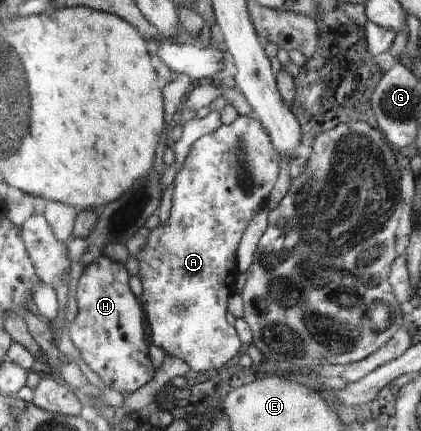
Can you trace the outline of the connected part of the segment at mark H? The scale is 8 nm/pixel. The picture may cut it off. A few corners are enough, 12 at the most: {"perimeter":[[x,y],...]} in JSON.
{"perimeter":[[125,265],[85,267],[68,326],[83,361],[123,395],[156,373]]}

